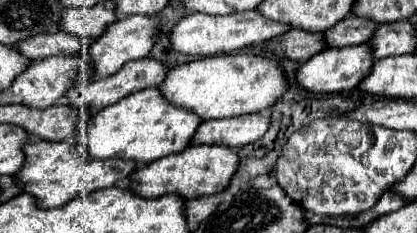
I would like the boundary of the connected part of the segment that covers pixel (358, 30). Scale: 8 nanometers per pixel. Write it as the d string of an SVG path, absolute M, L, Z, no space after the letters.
M345 16L345 20L337 22L333 28L323 32L323 40L327 48L343 48L343 46L355 46L363 44L371 38L373 30L377 28L375 22L369 22L365 18L351 18Z

